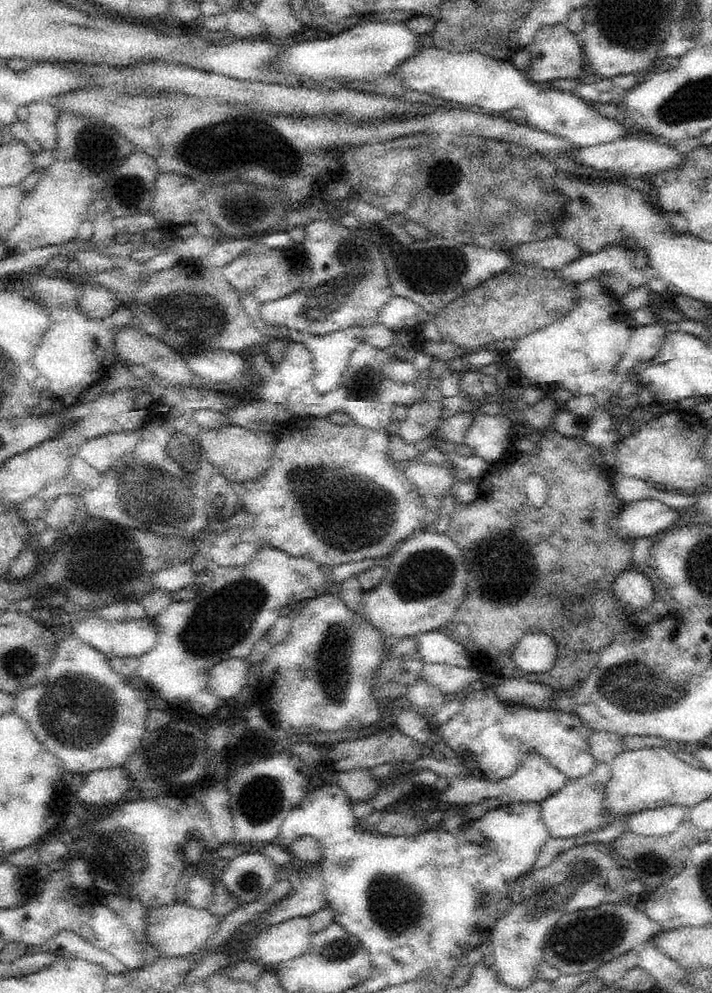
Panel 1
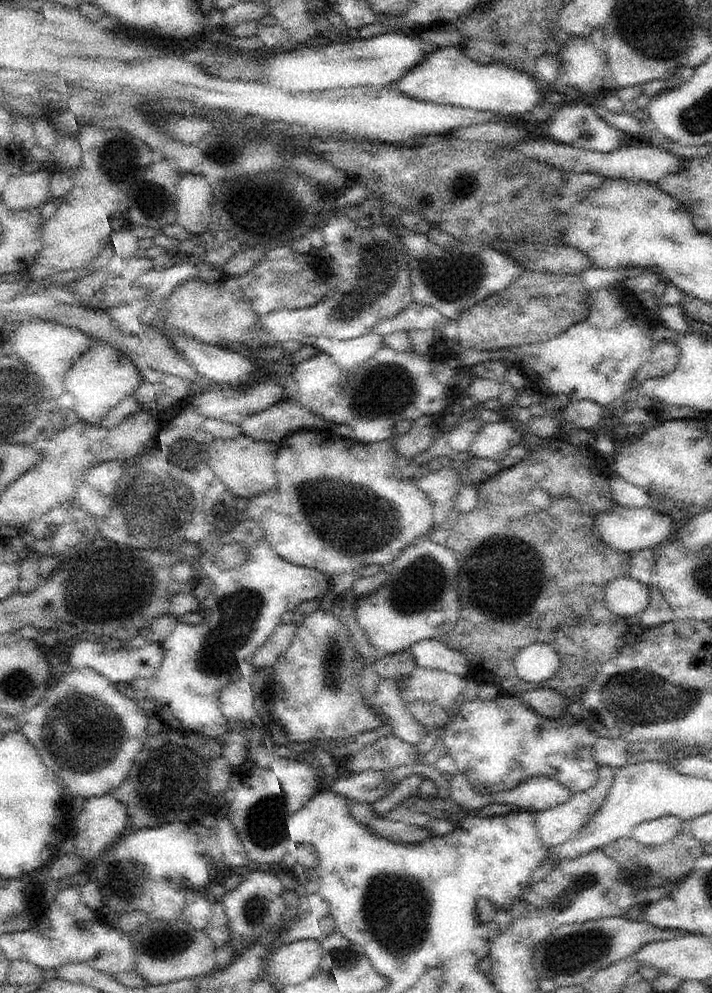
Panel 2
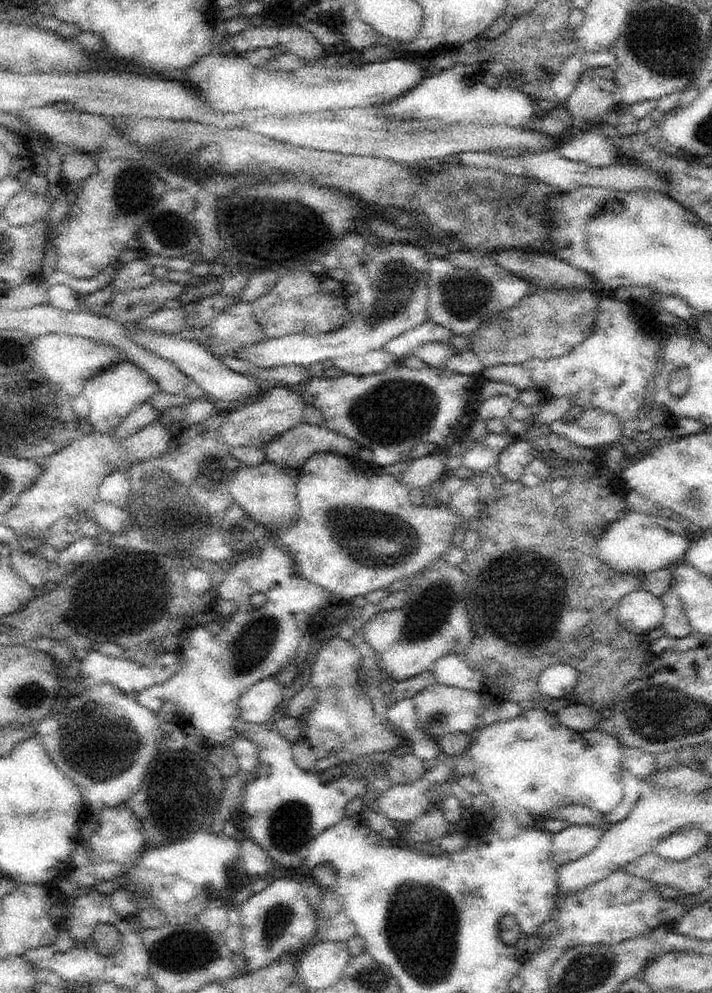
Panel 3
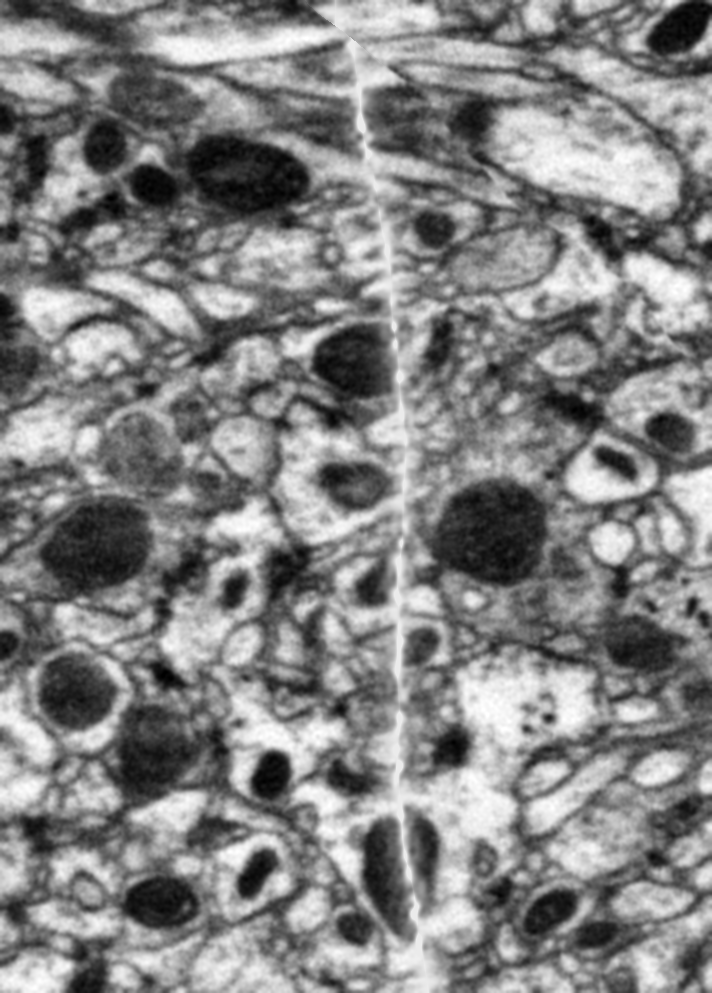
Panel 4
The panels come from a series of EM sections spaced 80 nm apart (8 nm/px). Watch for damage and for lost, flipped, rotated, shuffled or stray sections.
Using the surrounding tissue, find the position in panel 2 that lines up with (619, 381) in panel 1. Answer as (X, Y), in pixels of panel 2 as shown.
(620, 390)

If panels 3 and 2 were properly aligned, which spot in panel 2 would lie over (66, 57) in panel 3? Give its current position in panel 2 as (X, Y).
(57, 31)

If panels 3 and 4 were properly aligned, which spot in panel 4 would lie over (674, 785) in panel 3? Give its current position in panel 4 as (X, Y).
(650, 714)

